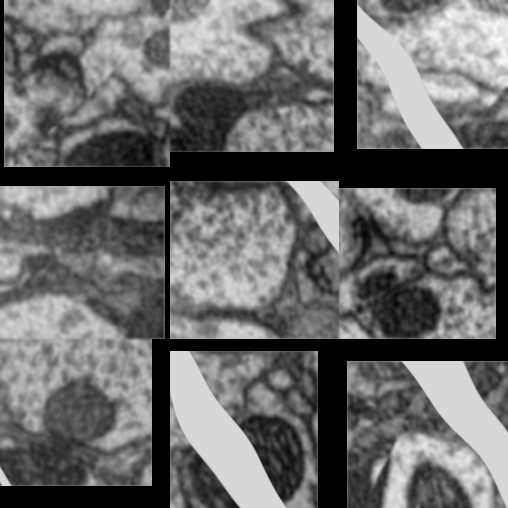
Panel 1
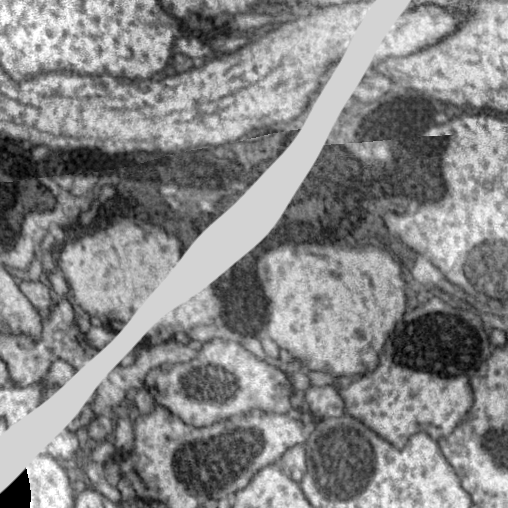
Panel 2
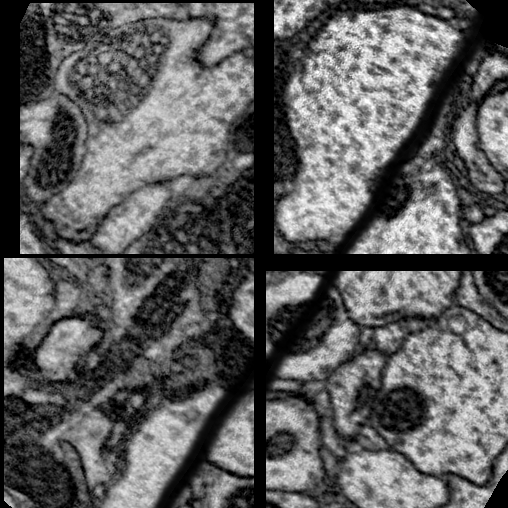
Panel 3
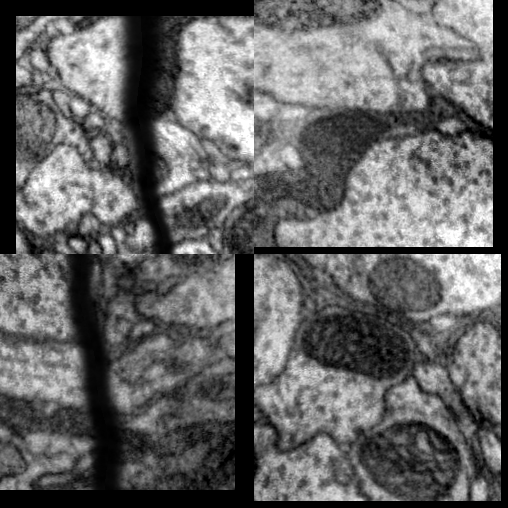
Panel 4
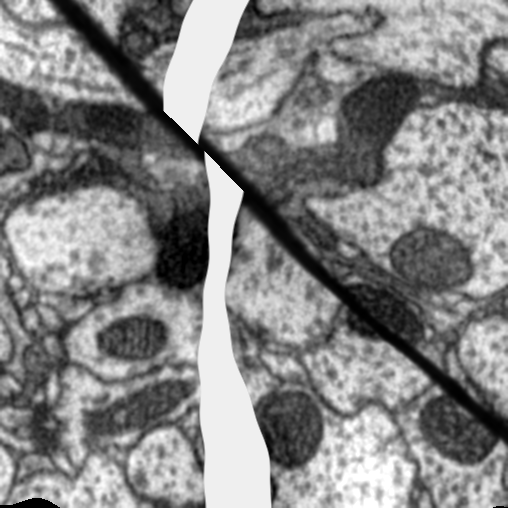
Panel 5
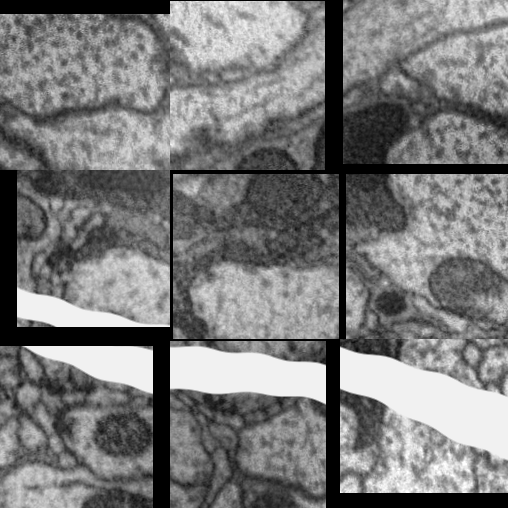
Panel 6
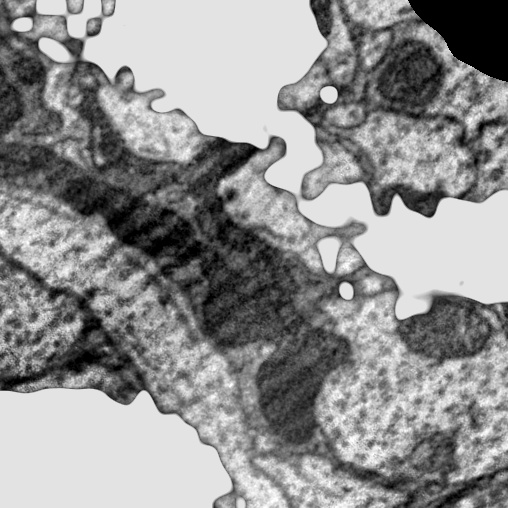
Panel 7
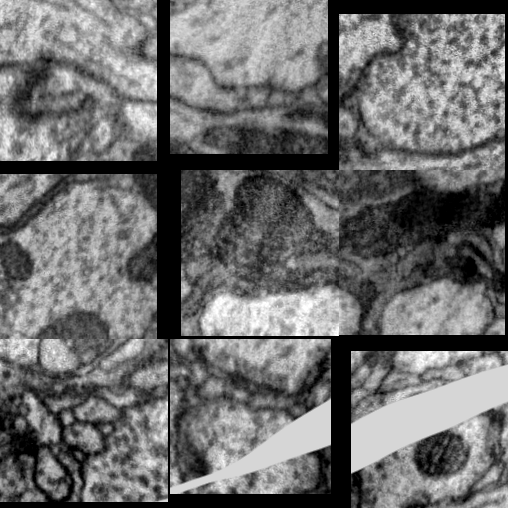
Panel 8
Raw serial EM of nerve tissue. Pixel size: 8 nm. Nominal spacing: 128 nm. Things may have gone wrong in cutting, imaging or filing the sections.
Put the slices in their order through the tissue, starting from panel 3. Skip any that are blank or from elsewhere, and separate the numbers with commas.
3, 1, 4, 5, 2, 7, 6, 8

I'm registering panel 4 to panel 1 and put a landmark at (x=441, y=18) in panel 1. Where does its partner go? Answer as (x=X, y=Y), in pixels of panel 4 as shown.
(x=210, y=276)

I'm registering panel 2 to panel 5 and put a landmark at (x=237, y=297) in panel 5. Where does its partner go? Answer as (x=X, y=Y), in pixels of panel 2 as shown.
(x=284, y=338)

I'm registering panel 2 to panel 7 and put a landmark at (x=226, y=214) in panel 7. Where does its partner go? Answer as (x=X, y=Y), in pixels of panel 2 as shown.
(x=275, y=252)

